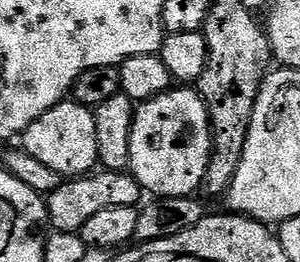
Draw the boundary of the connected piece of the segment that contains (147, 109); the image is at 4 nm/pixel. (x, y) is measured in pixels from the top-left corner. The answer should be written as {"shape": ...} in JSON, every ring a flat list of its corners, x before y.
{"shape":[[180,85,137,106,130,141,130,171,149,196,195,196,203,188,211,156,212,122,199,90]]}

